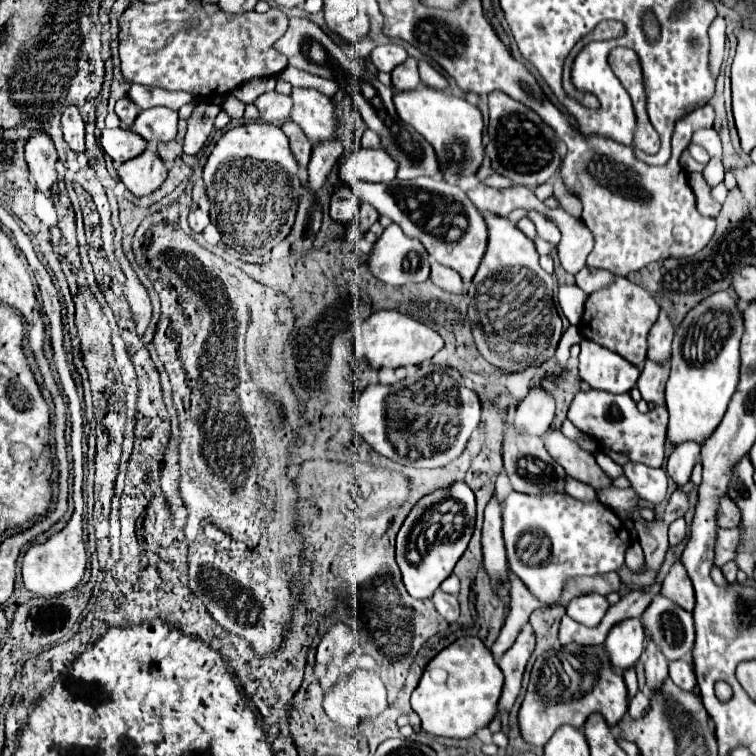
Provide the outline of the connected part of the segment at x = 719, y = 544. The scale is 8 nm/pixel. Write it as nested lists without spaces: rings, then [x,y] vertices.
[[[720,530],[718,538],[716,538],[716,566],[720,568],[724,562],[734,560],[736,556],[736,546],[740,544],[740,530],[728,532],[728,530]]]

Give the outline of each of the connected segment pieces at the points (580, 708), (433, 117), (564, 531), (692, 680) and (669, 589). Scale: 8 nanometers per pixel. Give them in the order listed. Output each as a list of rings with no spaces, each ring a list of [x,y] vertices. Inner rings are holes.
[[[568,644],[568,646],[546,652],[546,654],[536,658],[532,674],[530,674],[528,690],[526,690],[526,696],[524,696],[522,706],[520,706],[522,716],[518,712],[518,726],[520,726],[522,738],[528,744],[544,746],[552,738],[552,734],[564,724],[570,724],[574,728],[582,728],[586,718],[592,712],[600,712],[606,718],[606,724],[612,728],[622,720],[622,716],[626,714],[626,708],[628,708],[628,692],[626,692],[624,678],[622,678],[622,674],[612,670],[604,648],[602,646],[584,648],[584,646],[578,646],[578,644]]]
[[[424,84],[416,90],[398,92],[394,96],[394,106],[398,116],[434,146],[444,180],[450,176],[470,176],[478,172],[484,158],[484,146],[482,146],[484,124],[482,124],[482,114],[476,106],[472,106],[464,98],[450,96],[446,92],[428,88]]]
[[[510,492],[508,498],[504,500],[504,508],[502,508],[502,520],[504,520],[504,542],[506,542],[506,552],[508,552],[508,564],[512,568],[512,572],[516,572],[520,576],[520,580],[526,586],[534,586],[536,596],[542,596],[544,602],[554,602],[552,598],[556,596],[548,596],[548,590],[558,590],[568,578],[572,576],[580,576],[580,574],[588,574],[588,576],[596,576],[596,574],[606,574],[606,572],[616,572],[622,564],[624,564],[624,552],[630,546],[630,536],[626,536],[626,528],[622,524],[622,520],[602,502],[592,500],[592,502],[584,502],[584,500],[576,500],[568,494],[560,494],[560,492],[544,492],[544,494],[522,494],[522,492]],[[544,536],[550,540],[550,556],[544,560]]]
[[[674,660],[668,664],[668,678],[680,686],[682,690],[690,692],[696,684],[696,676],[694,676],[694,670],[692,670],[692,664],[688,660]]]
[[[676,560],[672,564],[668,576],[662,582],[662,592],[664,592],[664,596],[668,596],[676,604],[680,604],[684,610],[692,612],[692,608],[694,608],[694,588],[692,588],[692,582],[686,574],[682,560]]]

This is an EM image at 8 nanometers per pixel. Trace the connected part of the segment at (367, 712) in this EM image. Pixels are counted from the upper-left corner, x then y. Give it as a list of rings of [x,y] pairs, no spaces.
[[[356,670],[350,682],[336,682],[324,694],[322,706],[336,724],[356,728],[360,720],[374,718],[388,706],[386,688],[378,672]]]

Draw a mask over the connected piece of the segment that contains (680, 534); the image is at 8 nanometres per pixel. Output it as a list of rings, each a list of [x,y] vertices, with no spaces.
[[[678,518],[670,524],[670,546],[676,546],[686,536],[686,522],[684,518]]]

